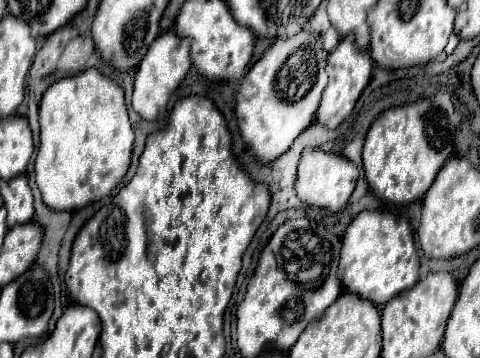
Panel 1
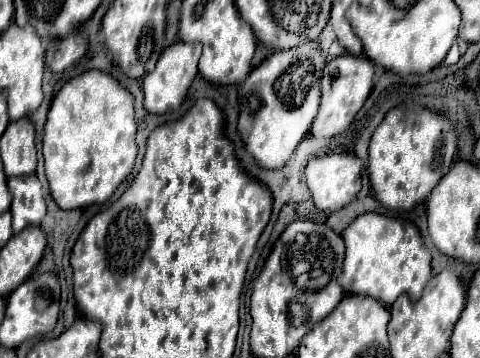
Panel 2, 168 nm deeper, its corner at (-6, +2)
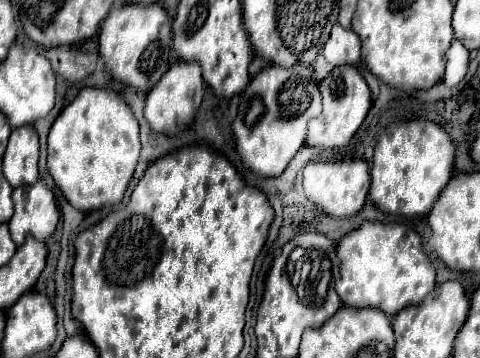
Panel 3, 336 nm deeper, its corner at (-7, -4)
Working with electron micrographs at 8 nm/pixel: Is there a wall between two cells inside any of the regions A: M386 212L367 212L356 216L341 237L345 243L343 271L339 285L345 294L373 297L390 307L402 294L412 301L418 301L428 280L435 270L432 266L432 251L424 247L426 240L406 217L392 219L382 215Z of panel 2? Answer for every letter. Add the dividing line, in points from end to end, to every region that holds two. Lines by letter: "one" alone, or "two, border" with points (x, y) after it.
A: one

